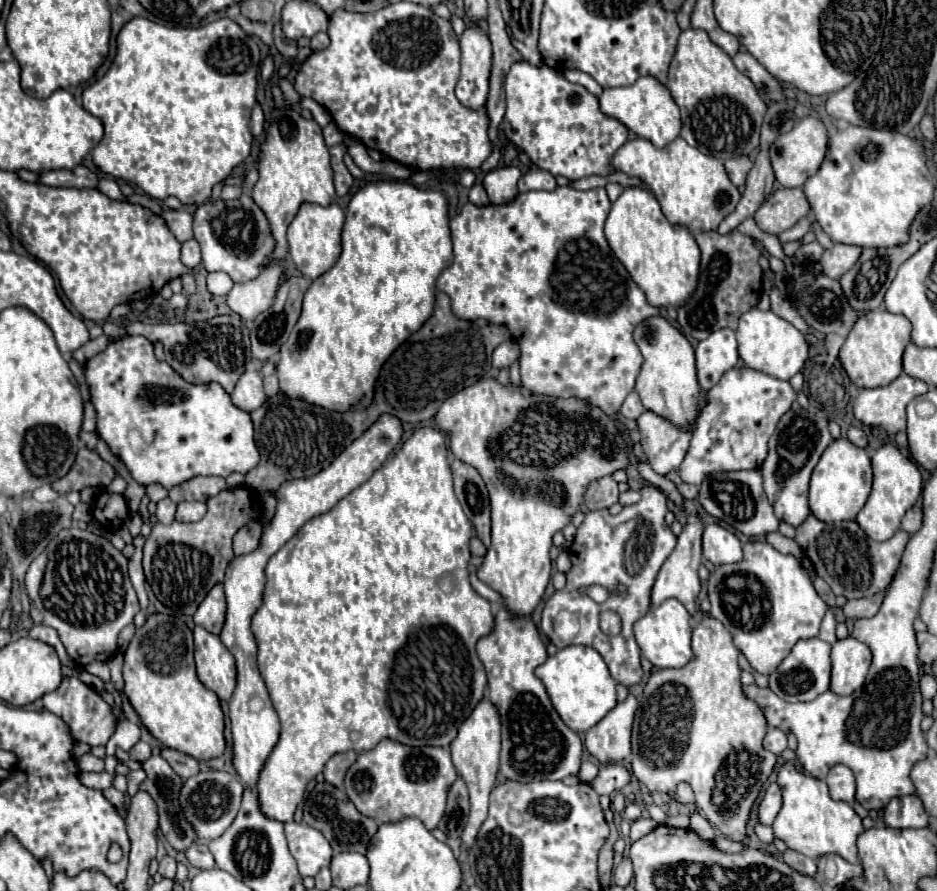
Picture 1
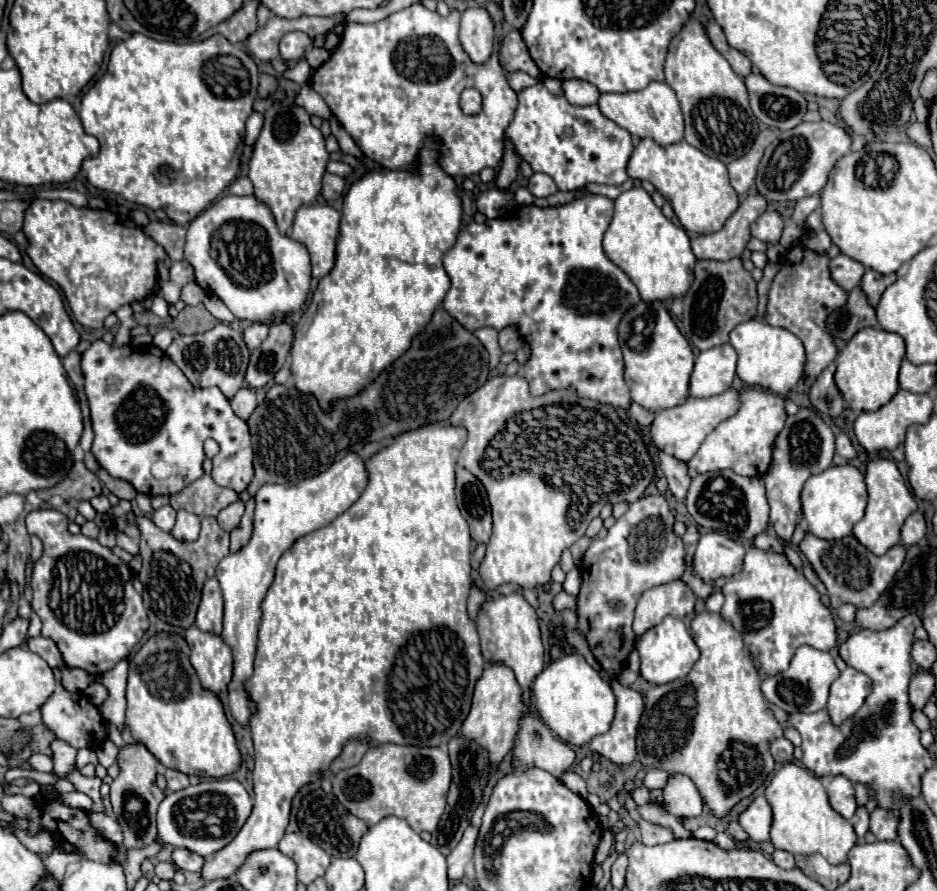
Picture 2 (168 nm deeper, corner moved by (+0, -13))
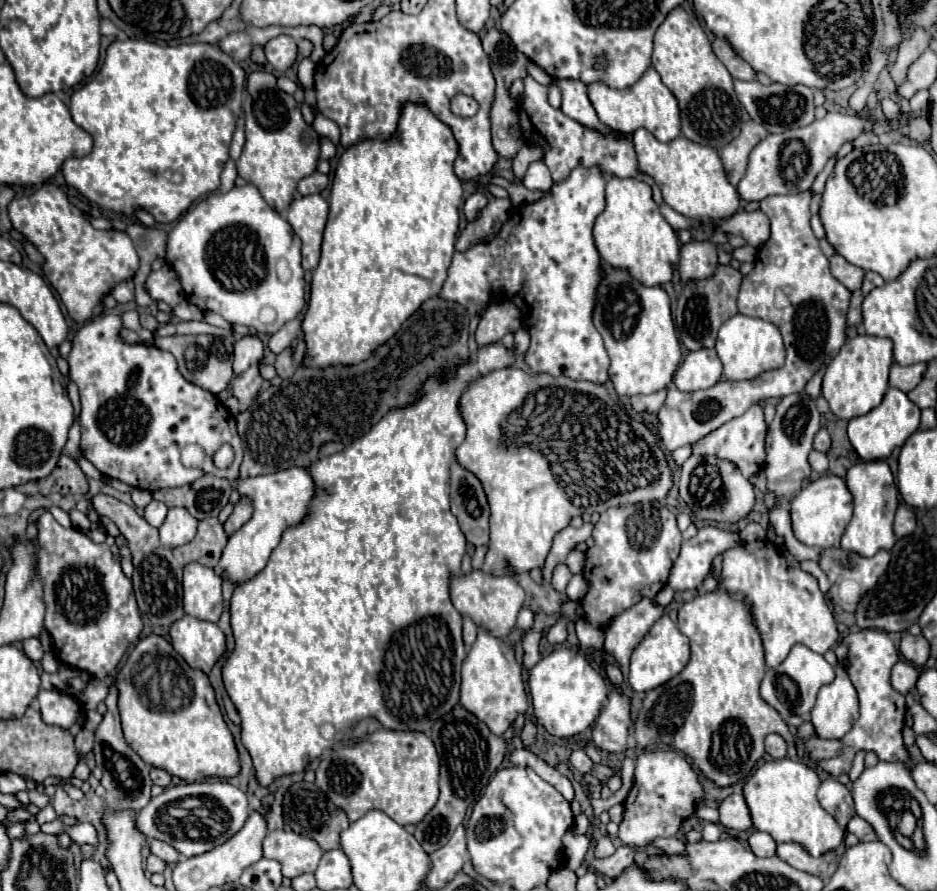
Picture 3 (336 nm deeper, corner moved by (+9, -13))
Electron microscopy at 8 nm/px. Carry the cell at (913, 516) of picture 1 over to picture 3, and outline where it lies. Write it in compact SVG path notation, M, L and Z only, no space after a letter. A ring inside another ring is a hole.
M901 504L897 508L897 514L895 514L895 522L893 522L893 530L895 530L895 536L901 538L901 536L909 536L909 532L915 530L915 514L909 506Z

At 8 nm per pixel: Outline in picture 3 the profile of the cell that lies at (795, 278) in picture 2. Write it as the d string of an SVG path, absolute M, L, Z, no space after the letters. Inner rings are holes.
M811 190L789 196L767 196L761 200L761 212L771 218L771 234L759 246L759 258L755 260L753 270L743 276L737 298L741 314L763 318L781 330L785 342L785 366L767 370L753 380L719 380L715 386L697 392L681 392L671 384L665 404L659 410L659 436L667 450L697 442L725 422L745 414L751 404L801 392L809 378L825 368L845 344L851 292L835 280L829 270L829 260L821 252L819 240L809 224L809 202Z

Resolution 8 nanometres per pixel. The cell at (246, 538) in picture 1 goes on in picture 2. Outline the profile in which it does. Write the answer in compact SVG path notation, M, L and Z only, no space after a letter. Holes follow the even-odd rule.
M248 500L248 502L246 502L246 512L244 512L244 516L242 516L242 522L238 524L238 528L234 528L234 530L230 532L230 536L232 536L230 552L232 552L232 554L238 552L238 550L242 550L242 548L250 542L252 530L254 530L252 522L254 522L254 500Z

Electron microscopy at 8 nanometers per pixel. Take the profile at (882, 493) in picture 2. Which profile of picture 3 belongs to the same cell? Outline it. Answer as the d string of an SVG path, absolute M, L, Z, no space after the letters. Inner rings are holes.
M883 460L859 462L849 468L845 482L847 482L849 492L853 494L855 512L841 538L841 548L849 552L857 552L861 556L873 556L879 550L891 550L895 544L893 516L899 504L899 498L897 498L899 494L897 494L897 486L895 486L895 480L887 462Z

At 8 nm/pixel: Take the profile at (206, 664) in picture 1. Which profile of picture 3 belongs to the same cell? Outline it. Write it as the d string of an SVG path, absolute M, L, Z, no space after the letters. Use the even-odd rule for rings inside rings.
M189 614L171 624L169 636L175 652L181 654L191 668L203 670L205 674L225 652L225 634L221 628L215 622Z

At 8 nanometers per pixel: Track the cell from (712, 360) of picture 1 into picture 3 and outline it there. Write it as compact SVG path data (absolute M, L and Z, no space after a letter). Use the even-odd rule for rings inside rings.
M697 350L689 352L687 358L677 368L673 382L681 392L695 392L711 388L721 378L721 360L715 350Z

